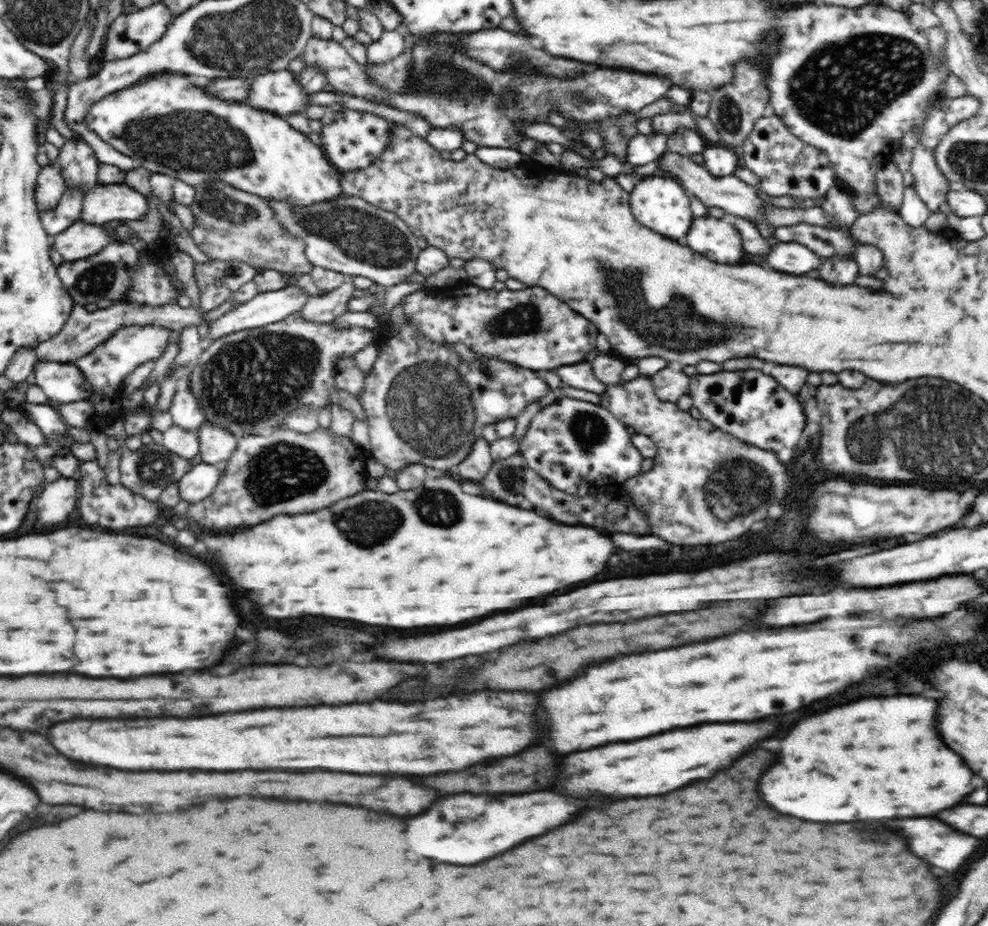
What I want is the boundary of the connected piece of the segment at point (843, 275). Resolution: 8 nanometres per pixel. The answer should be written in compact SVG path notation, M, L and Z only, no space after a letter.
M854 254L832 256L832 258L823 260L818 274L818 278L832 286L854 285L854 280L859 275Z

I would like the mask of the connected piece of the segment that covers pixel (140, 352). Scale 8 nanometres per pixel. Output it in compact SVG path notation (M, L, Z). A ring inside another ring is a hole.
M152 325L125 327L96 346L90 354L76 360L75 366L81 371L82 379L85 379L87 395L84 402L90 402L92 406L92 416L88 422L90 432L106 436L110 428L118 428L118 424L122 424L123 417L127 415L126 400L130 400L130 396L124 396L124 378L128 378L128 374L134 372L139 364L158 360L168 346L170 334L170 330Z

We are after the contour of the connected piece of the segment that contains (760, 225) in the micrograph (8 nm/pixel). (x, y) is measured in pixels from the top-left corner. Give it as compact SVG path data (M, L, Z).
M663 154L658 159L658 170L670 171L677 176L678 183L686 189L686 192L690 195L694 194L698 197L706 207L717 206L722 208L726 214L732 214L736 217L742 217L748 219L751 222L757 224L757 228L762 233L763 237L770 237L774 234L774 228L766 223L764 217L764 208L771 204L768 195L764 194L760 187L752 186L736 177L734 174L726 175L723 177L712 176L703 165L695 163L688 156L680 154Z

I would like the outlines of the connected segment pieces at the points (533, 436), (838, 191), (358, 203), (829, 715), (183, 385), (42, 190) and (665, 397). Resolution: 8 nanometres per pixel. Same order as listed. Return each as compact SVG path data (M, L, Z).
M562 397L540 408L519 443L527 468L536 471L556 489L580 496L621 490L629 478L641 472L645 459L630 440L631 434L606 408Z
M837 185L830 188L820 199L820 207L836 217L836 226L832 229L840 229L849 233L849 226L858 216L858 211L856 211L856 207L852 203L850 191L846 191L846 189Z
M342 192L342 195L332 199L331 201L326 201L324 203L312 203L308 206L298 207L294 205L290 205L290 203L286 201L274 201L274 199L266 200L267 203L270 205L270 208L273 212L273 217L285 228L285 233L288 236L293 236L294 238L301 238L303 243L305 244L304 247L304 254L307 256L307 259L316 266L320 266L325 269L330 269L336 272L340 272L348 278L350 276L366 276L370 278L375 284L381 284L387 288L388 286L394 286L395 284L400 284L400 282L406 281L406 279L413 273L416 272L416 259L418 258L418 253L421 251L420 247L416 243L417 236L410 230L410 227L404 223L396 213L392 211L388 211L382 207L372 205L368 203L368 201L356 197L354 195L349 195L348 193Z
M884 696L862 698L826 712L804 716L780 740L776 764L758 782L760 796L778 812L804 820L890 820L898 816L930 816L934 808L960 804L972 792L972 772L964 760L950 752L930 728L930 698Z
M182 380L173 395L169 413L174 424L182 429L197 431L204 423L204 411L191 390L190 380Z
M58 162L42 167L37 178L37 188L34 190L34 199L37 200L40 214L42 211L56 208L67 189Z
M664 367L651 376L655 394L663 401L675 403L682 395L688 395L690 377L684 371Z

